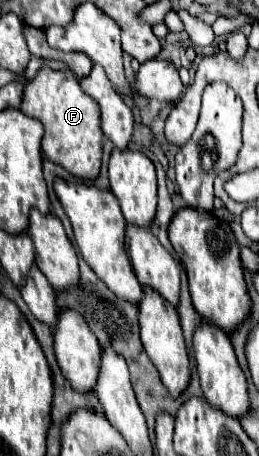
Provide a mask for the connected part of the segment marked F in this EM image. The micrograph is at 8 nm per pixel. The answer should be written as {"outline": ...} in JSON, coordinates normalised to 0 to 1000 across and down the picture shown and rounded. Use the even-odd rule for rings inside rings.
{"outline":[[[162,147],[139,169],[100,182],[77,239],[93,252],[147,261],[170,274],[162,336],[201,357],[247,366],[263,379],[309,393],[371,393],[394,362],[394,318],[402,296],[386,279],[378,226],[347,217],[309,191],[301,173],[263,151],[263,160]]]}

